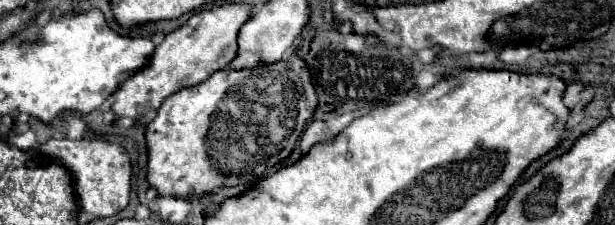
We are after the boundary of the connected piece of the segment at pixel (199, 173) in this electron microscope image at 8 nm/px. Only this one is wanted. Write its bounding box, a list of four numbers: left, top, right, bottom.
[146,55,316,199]

